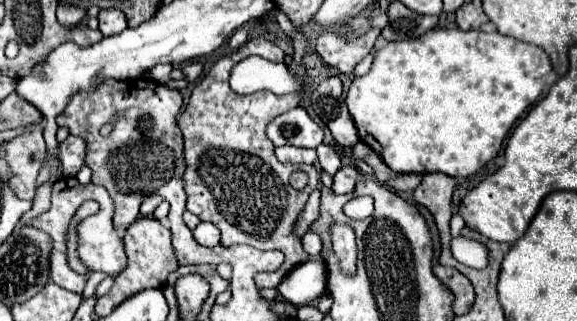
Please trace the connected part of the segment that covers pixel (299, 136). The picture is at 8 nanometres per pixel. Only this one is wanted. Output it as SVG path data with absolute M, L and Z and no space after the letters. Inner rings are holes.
M295 107L269 123L267 137L277 147L295 145L315 149L319 143L323 143L323 129L307 115L303 107Z

